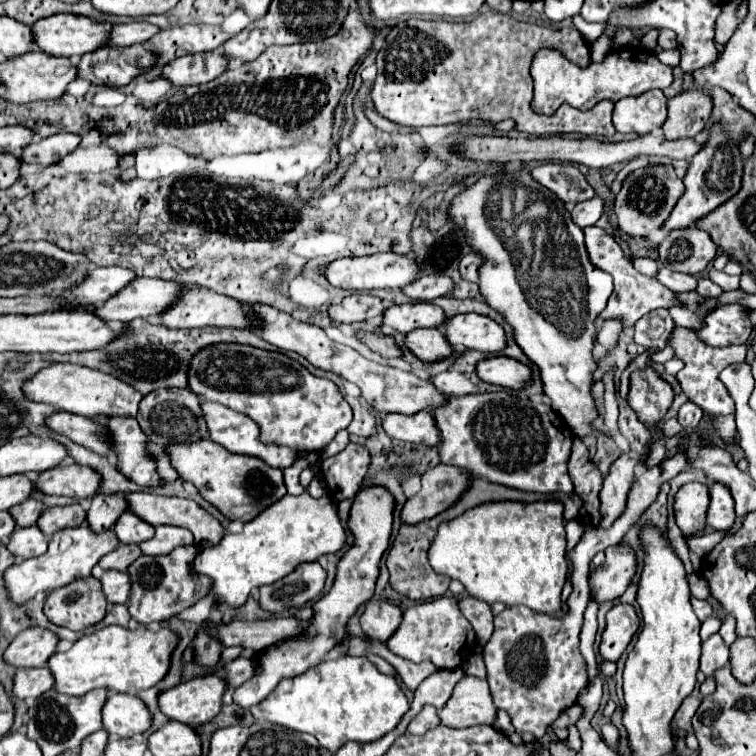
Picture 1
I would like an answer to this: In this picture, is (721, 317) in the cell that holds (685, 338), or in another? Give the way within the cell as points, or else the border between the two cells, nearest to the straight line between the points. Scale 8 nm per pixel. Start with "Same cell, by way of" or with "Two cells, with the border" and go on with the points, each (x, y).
Two cells, with the border (697, 331), (699, 337), (704, 342), (709, 343), (710, 346), (722, 347), (749, 344)

